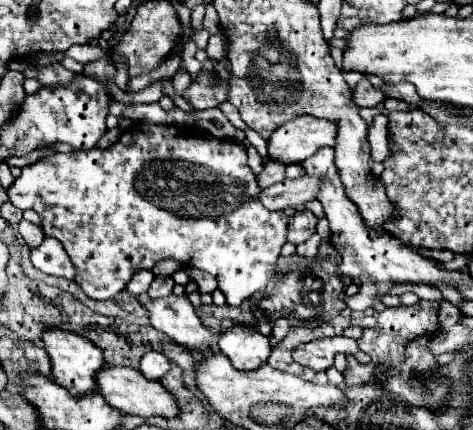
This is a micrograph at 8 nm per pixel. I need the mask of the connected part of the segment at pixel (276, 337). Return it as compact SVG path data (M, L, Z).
M276 320L276 322L274 322L274 332L272 332L272 336L270 336L272 344L278 344L278 342L286 336L288 330L290 330L290 324L288 324L286 320Z

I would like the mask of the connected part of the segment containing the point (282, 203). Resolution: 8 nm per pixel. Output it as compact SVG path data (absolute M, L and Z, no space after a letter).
M302 176L296 180L282 180L260 192L260 202L268 210L286 210L296 208L314 200L314 190L318 190L318 182L310 176Z

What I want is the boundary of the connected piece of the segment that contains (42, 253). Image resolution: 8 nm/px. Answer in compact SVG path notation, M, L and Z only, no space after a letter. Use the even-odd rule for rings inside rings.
M44 236L44 242L32 250L30 260L34 268L44 274L74 280L74 266L70 266L70 258L66 258L66 252L62 250L62 244L56 238Z

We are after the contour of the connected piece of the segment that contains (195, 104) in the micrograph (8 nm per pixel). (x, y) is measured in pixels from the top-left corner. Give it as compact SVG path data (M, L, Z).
M200 70L198 78L188 86L182 96L194 110L218 108L228 100L228 82L220 80L216 72Z

